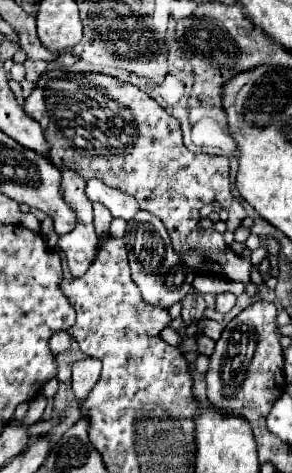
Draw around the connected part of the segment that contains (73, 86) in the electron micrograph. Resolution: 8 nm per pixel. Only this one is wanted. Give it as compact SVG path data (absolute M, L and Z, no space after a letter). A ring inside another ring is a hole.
M51 69L51 71L47 71L47 73L43 73L43 75L39 77L39 81L35 83L35 89L33 89L31 95L25 99L23 109L25 109L25 111L41 125L41 129L45 131L45 139L47 139L47 143L51 145L51 159L55 161L55 165L73 169L73 171L77 171L79 175L83 175L85 179L99 179L99 181L103 181L107 187L113 187L113 189L119 189L119 191L125 191L125 193L133 195L133 197L139 201L139 207L141 207L141 209L149 211L151 215L155 215L155 217L159 217L159 219L163 221L163 225L165 225L165 229L167 229L167 233L169 233L169 237L171 237L171 241L173 241L173 249L175 249L177 253L183 255L183 261L185 261L195 273L217 273L217 275L223 275L223 277L227 277L227 279L231 279L231 281L241 281L241 283L245 285L245 291L247 291L249 295L255 295L255 293L257 293L257 287L255 287L253 281L251 281L251 269L253 269L253 265L251 265L249 257L241 257L241 255L233 253L233 249L231 249L229 245L225 245L225 241L219 239L219 235L217 235L215 231L205 231L203 227L199 227L199 219L201 219L199 211L201 211L203 205L207 205L207 203L211 203L211 201L217 201L217 203L237 203L237 201L233 199L233 195L231 195L229 159L227 159L227 157L215 157L215 155L205 155L205 153L193 153L193 151L189 151L189 149L183 145L183 135L181 135L179 121L177 121L173 115L169 115L163 107L159 107L145 91L133 87L131 83L123 83L123 81L119 81L119 79L115 79L115 77L109 77L109 75L99 75L99 73L67 73L67 71L61 71L61 69Z

